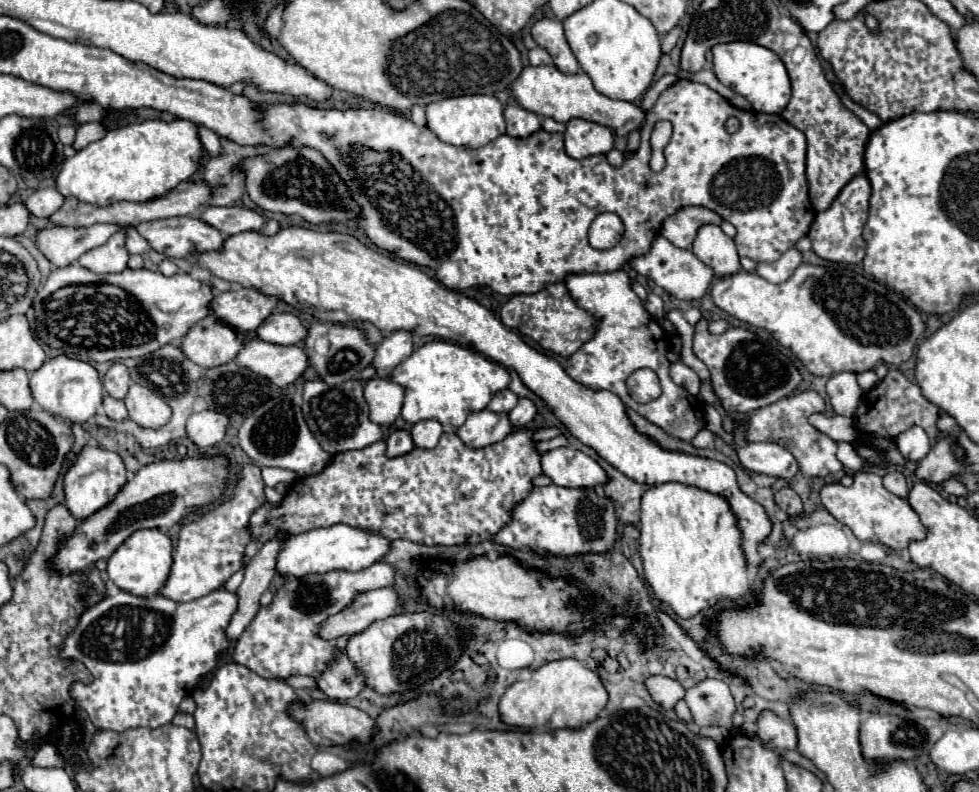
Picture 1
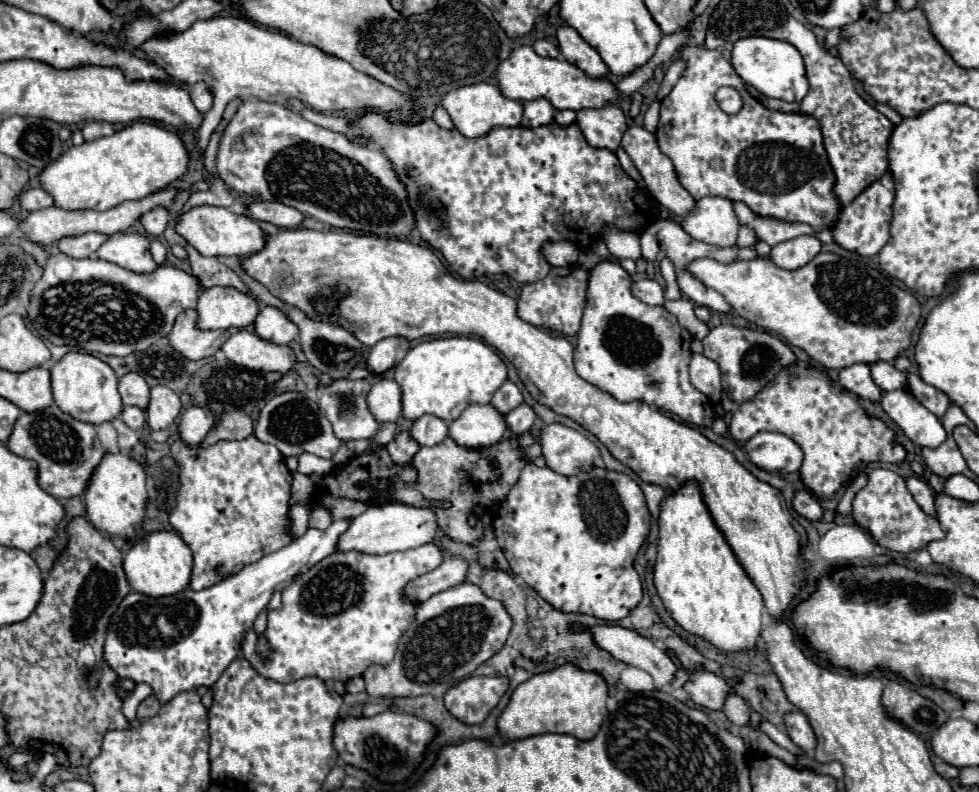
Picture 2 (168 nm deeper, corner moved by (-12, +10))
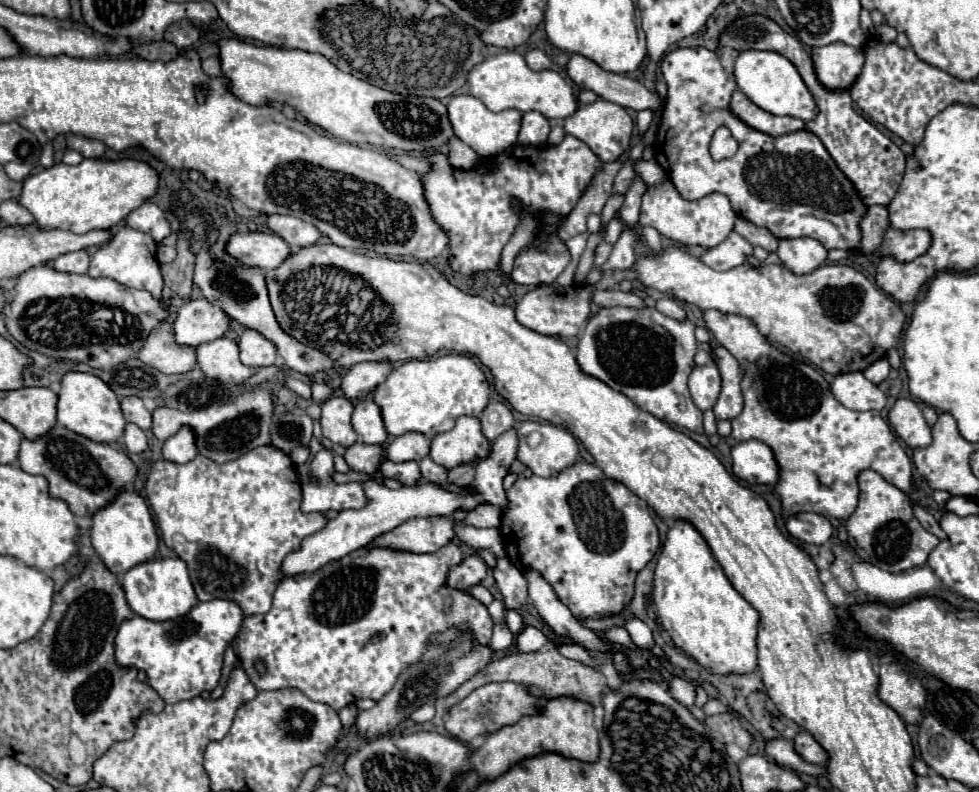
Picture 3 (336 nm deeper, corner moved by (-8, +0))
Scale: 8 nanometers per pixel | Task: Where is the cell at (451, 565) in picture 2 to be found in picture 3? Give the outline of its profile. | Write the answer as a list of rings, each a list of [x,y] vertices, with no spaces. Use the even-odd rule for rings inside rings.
[[[468,556],[460,564],[452,566],[452,570],[446,576],[446,584],[456,590],[466,590],[468,586],[480,584],[480,580],[486,576],[488,566],[480,556]]]

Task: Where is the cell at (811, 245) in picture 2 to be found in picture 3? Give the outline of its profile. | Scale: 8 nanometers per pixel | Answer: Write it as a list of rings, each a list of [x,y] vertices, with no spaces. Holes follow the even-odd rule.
[[[814,238],[780,240],[778,258],[794,274],[808,274],[826,262],[828,250]]]

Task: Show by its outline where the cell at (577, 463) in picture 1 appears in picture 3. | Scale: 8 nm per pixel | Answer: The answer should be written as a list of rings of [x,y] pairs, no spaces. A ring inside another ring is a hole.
[[[520,422],[518,424],[518,438],[520,438],[520,448],[518,448],[518,458],[524,462],[536,476],[542,478],[552,478],[558,476],[562,470],[568,466],[574,466],[578,462],[578,442],[576,438],[554,424],[538,424],[538,422]]]

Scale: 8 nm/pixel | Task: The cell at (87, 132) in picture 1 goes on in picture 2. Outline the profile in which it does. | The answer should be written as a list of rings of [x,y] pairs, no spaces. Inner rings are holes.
[[[88,122],[88,124],[84,124],[82,134],[84,134],[84,140],[96,140],[102,136],[112,136],[114,128],[108,122]]]

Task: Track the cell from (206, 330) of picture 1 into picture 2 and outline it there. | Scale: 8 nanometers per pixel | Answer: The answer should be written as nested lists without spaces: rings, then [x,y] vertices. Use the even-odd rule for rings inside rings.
[[[186,310],[178,314],[174,328],[168,332],[168,344],[188,360],[202,360],[212,356],[224,340],[230,336],[228,330],[196,330],[196,312]]]

